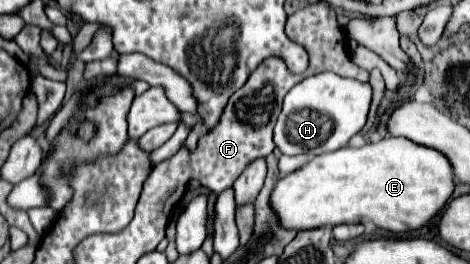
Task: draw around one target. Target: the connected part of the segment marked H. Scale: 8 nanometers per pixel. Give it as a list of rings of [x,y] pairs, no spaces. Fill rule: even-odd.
[[[321,72],[315,76],[305,78],[297,86],[293,86],[285,100],[279,120],[273,130],[275,146],[281,154],[295,156],[295,154],[323,154],[343,148],[351,136],[355,136],[367,122],[367,112],[371,104],[371,86],[341,78],[333,72]]]

